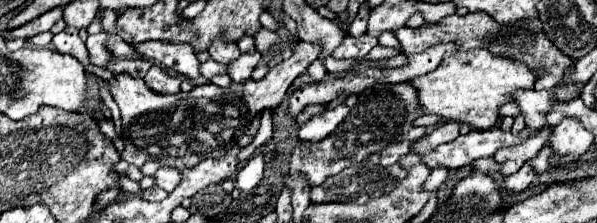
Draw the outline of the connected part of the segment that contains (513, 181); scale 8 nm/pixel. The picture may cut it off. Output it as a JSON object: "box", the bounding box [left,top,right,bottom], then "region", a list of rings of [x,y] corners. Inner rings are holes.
{"box":[504,162,536,194],"region":[[[526,162],[516,174],[510,174],[510,176],[504,178],[504,188],[506,188],[508,192],[518,194],[518,192],[522,192],[522,190],[528,188],[528,184],[534,180],[534,176],[536,176],[534,168]]]}

